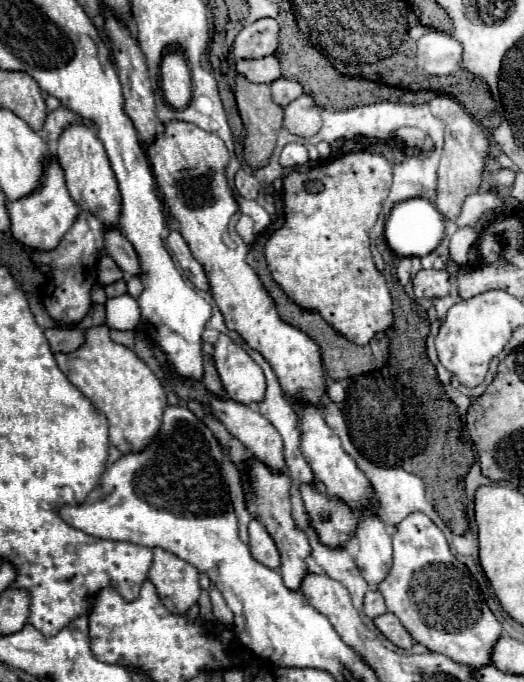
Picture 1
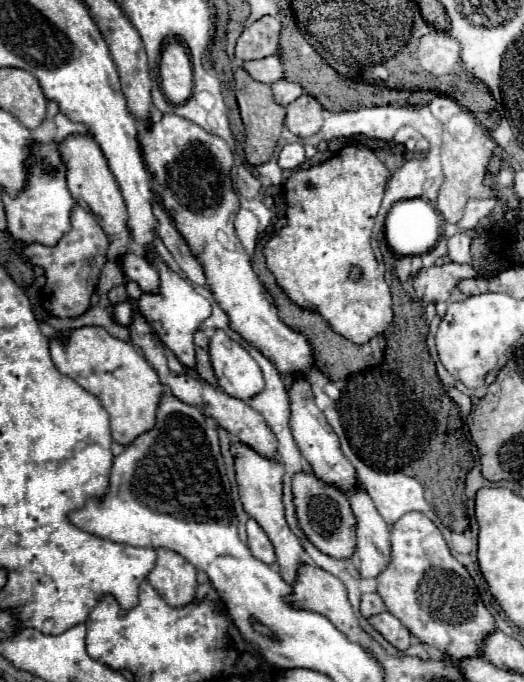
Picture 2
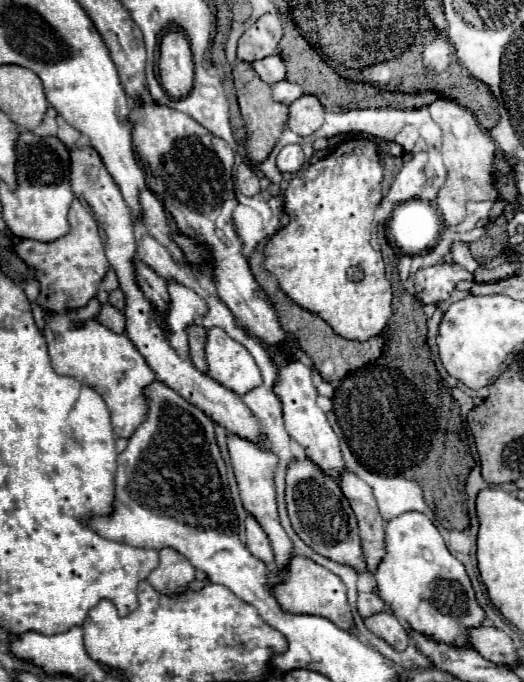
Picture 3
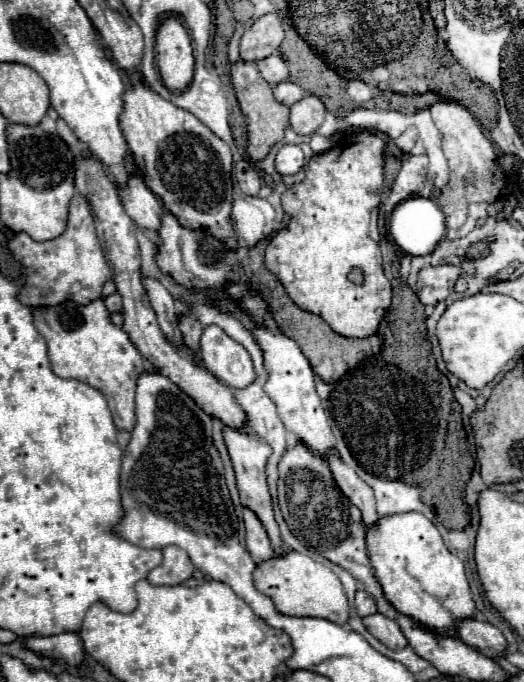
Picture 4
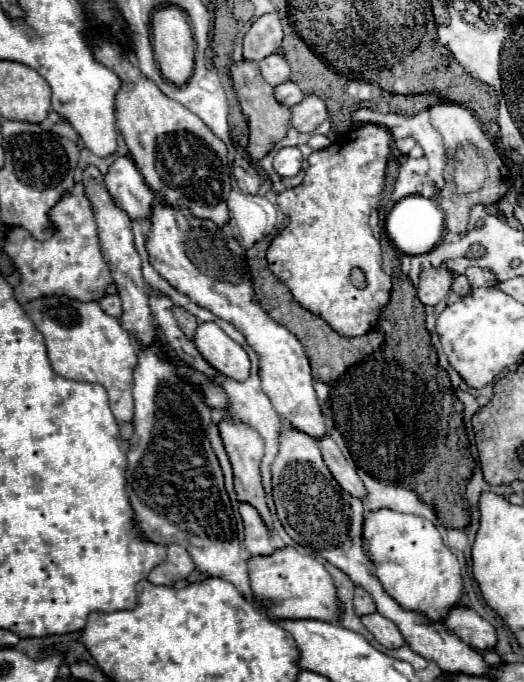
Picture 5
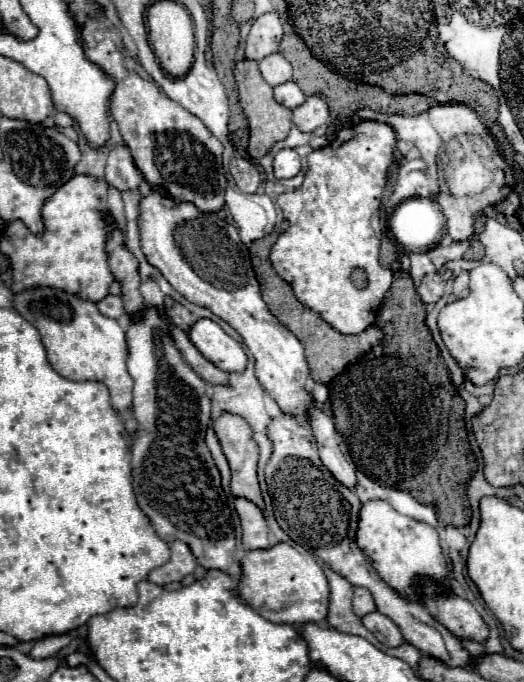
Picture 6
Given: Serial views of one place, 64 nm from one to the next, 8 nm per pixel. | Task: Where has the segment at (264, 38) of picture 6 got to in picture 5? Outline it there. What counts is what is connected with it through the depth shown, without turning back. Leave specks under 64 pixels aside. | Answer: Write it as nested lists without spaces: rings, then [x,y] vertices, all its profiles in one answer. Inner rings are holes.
[[[278,12],[260,16],[244,36],[244,42],[242,42],[244,58],[254,62],[264,60],[266,56],[274,54],[280,48],[282,38],[284,38],[284,32],[282,32]]]

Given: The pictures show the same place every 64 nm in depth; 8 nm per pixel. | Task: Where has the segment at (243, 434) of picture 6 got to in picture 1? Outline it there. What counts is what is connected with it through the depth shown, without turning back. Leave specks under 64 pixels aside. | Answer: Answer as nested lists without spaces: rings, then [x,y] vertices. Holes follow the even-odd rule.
[[[252,460],[250,466],[248,466],[248,488],[250,488],[248,510],[250,510],[252,516],[256,516],[266,526],[272,540],[276,542],[278,552],[282,556],[280,574],[284,578],[284,584],[296,592],[296,590],[300,590],[300,584],[302,584],[304,576],[310,572],[308,564],[306,564],[306,558],[312,556],[312,546],[308,542],[308,536],[296,526],[296,520],[292,518],[288,474],[276,474],[270,468],[266,468],[262,462]]]

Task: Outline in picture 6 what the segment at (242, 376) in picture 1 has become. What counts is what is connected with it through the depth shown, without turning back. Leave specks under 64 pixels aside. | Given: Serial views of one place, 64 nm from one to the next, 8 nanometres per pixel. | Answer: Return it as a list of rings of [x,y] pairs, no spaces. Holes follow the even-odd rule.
[[[202,318],[194,322],[194,326],[188,332],[192,344],[202,352],[204,358],[208,358],[214,366],[218,366],[224,372],[244,372],[248,360],[244,354],[244,348],[230,338],[216,322]]]

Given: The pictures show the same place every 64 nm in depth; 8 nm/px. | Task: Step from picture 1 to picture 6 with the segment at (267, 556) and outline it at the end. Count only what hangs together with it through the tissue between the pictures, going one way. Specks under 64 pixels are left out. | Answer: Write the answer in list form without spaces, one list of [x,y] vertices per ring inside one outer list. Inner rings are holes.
[[[236,498],[236,512],[240,516],[242,522],[242,544],[244,550],[264,550],[270,548],[268,542],[268,528],[266,528],[266,520],[262,510],[252,504],[250,500],[244,498]]]

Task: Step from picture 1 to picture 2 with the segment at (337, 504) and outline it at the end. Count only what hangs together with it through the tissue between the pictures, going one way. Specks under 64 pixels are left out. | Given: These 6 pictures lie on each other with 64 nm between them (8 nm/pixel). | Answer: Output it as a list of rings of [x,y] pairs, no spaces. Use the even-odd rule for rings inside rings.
[[[300,472],[292,478],[294,504],[300,528],[310,538],[310,542],[334,558],[350,558],[356,548],[356,518],[348,504],[348,498],[336,488],[318,480],[312,472]]]

